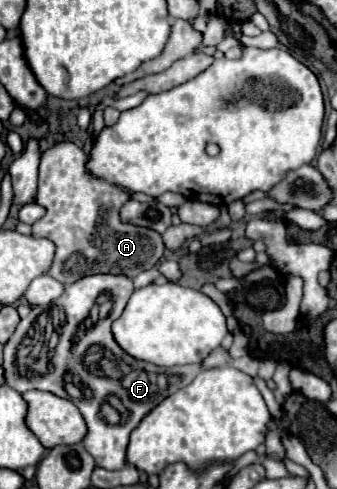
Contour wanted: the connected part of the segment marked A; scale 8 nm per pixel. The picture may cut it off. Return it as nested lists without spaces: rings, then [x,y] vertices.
[[[60,141],[42,153],[36,203],[46,209],[46,215],[32,225],[32,235],[46,237],[56,245],[48,273],[64,285],[90,273],[114,273],[134,279],[162,259],[162,235],[120,221],[120,209],[132,195],[102,179],[88,177],[84,165],[86,153],[72,141]]]

